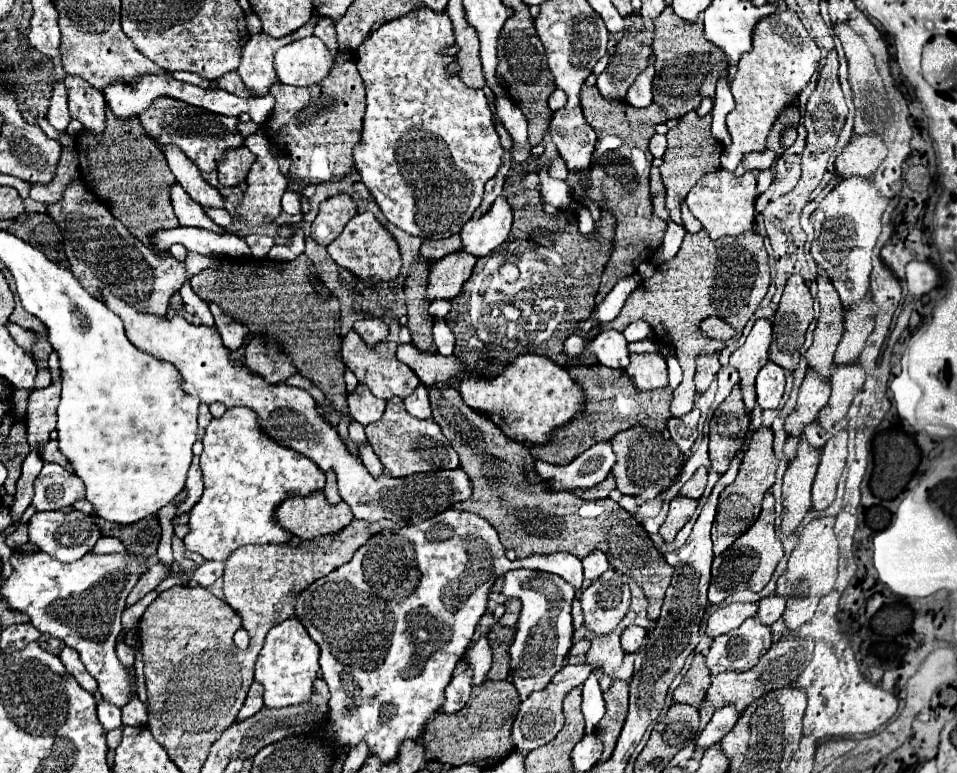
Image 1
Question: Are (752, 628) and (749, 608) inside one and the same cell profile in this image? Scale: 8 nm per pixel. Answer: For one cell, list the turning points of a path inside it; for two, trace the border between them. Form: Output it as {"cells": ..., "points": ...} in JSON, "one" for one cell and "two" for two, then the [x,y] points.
{"cells":"two","points":[[714,639],[716,636],[721,636],[730,632],[730,630],[734,630],[744,620],[756,617]]}

